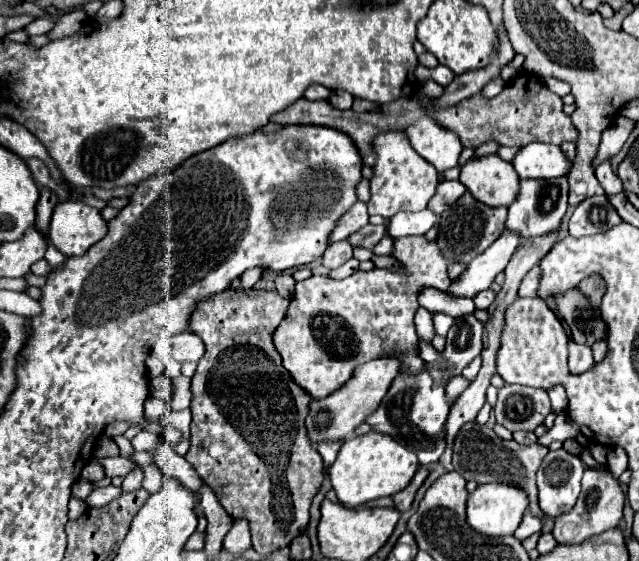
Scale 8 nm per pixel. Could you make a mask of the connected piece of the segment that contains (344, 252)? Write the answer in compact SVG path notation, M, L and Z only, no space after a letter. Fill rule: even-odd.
M342 240L342 242L332 242L328 246L328 252L324 252L322 256L322 264L328 268L328 270L334 270L338 266L342 266L346 260L352 258L352 246L348 244L348 240Z

